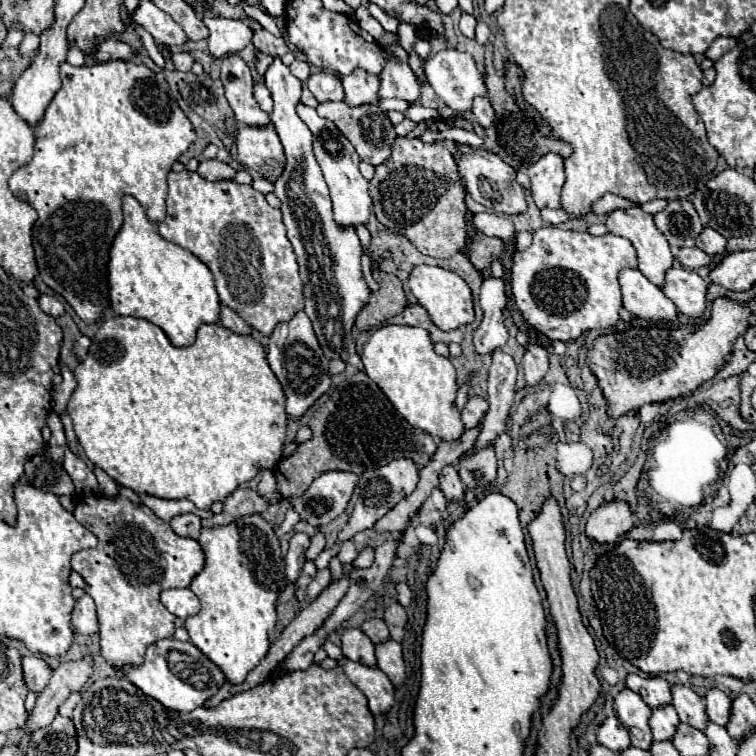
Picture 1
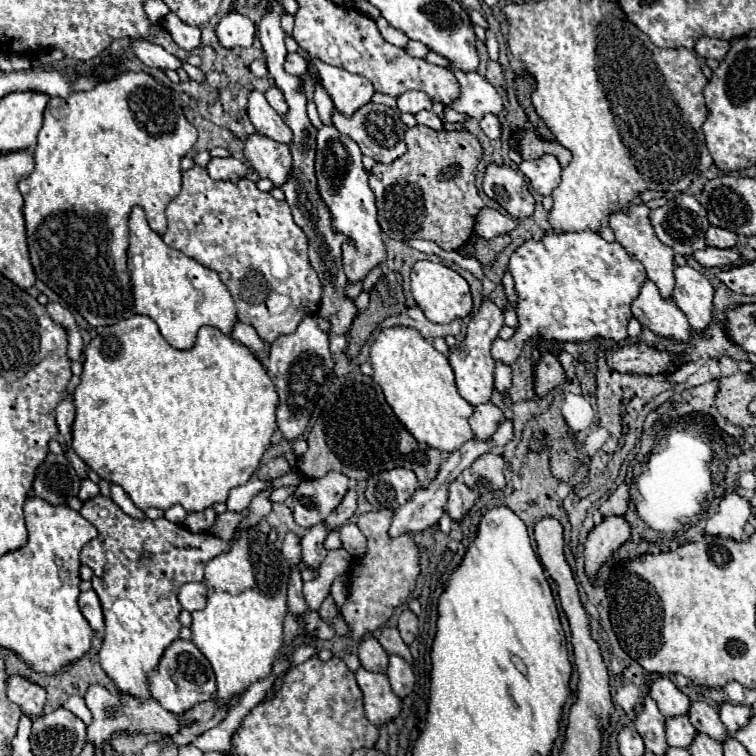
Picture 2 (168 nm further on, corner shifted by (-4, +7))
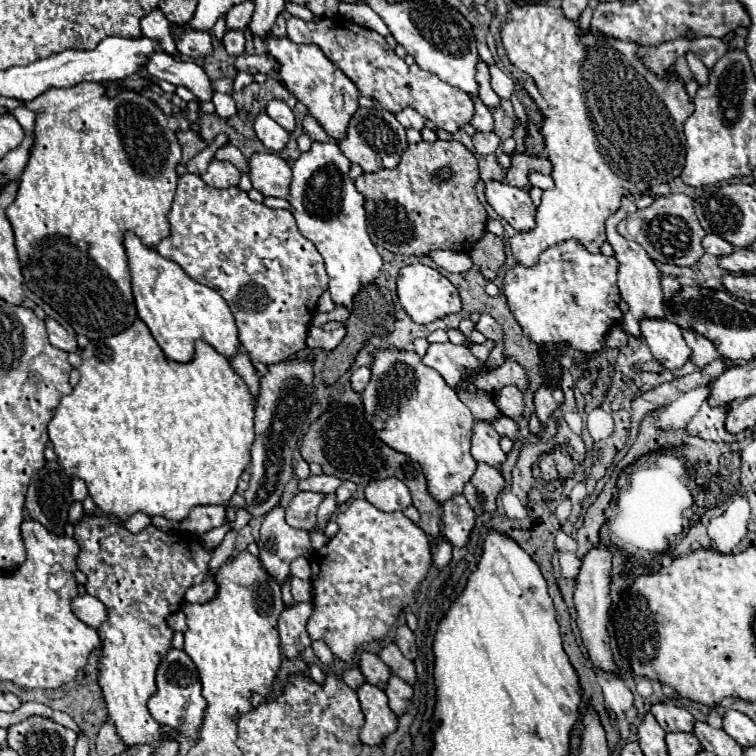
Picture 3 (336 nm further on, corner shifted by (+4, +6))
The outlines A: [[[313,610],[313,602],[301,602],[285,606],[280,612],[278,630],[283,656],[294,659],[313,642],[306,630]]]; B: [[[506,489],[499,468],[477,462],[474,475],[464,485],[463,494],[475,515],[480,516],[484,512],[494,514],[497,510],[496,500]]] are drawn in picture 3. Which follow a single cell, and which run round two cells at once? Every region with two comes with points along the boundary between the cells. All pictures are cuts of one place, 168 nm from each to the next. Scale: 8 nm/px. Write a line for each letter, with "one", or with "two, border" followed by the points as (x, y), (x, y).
A: one
B: one

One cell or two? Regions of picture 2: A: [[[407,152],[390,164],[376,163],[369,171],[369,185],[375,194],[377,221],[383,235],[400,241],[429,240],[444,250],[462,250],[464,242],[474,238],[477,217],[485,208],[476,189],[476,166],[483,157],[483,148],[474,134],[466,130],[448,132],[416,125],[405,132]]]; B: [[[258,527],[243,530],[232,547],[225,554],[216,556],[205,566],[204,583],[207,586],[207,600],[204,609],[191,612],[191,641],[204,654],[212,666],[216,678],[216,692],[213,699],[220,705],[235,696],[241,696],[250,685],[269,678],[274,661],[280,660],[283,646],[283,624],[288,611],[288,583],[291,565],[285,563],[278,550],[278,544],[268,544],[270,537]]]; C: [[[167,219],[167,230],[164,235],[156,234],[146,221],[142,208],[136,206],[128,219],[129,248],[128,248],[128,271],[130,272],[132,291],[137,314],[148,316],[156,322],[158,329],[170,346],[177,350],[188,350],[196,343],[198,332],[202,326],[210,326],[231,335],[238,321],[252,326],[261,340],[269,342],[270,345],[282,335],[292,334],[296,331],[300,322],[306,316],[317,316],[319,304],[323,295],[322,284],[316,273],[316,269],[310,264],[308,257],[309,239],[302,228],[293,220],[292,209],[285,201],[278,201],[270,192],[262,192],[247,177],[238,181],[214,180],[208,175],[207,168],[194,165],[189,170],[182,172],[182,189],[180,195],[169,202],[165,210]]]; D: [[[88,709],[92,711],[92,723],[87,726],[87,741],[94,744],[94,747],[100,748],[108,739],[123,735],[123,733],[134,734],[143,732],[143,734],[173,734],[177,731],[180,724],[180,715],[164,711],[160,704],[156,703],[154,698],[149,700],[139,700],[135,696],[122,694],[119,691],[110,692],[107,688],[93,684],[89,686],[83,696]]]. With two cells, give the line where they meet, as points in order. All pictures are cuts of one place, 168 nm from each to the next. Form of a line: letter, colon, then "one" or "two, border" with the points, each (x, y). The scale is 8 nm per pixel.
A: one
B: one
C: two, border (161, 235), (160, 237), (168, 245), (199, 261), (216, 274), (233, 299), (238, 320)
D: one

